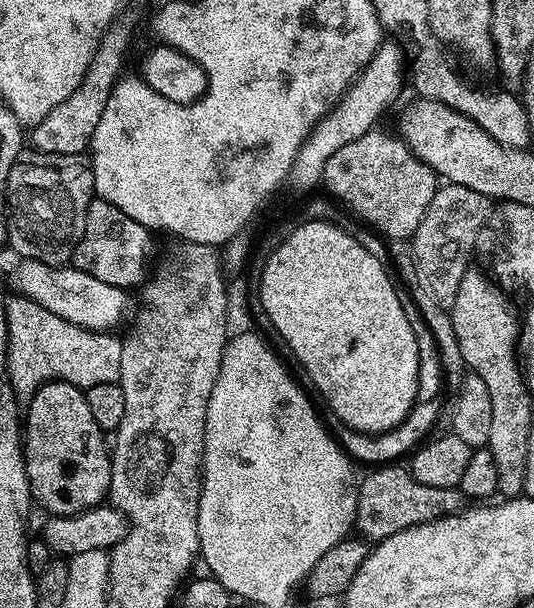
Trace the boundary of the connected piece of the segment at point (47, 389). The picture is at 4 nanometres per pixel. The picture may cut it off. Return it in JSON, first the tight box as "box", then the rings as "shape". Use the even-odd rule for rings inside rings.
{"box":[23,381,111,517],"shape":[[[49,381],[38,388],[27,402],[27,408],[29,410],[23,413],[23,452],[32,500],[36,504],[38,501],[46,509],[46,514],[59,517],[96,509],[106,500],[109,491],[111,453],[107,448],[106,434],[99,423],[95,423],[87,407],[84,392],[70,382]]]}

